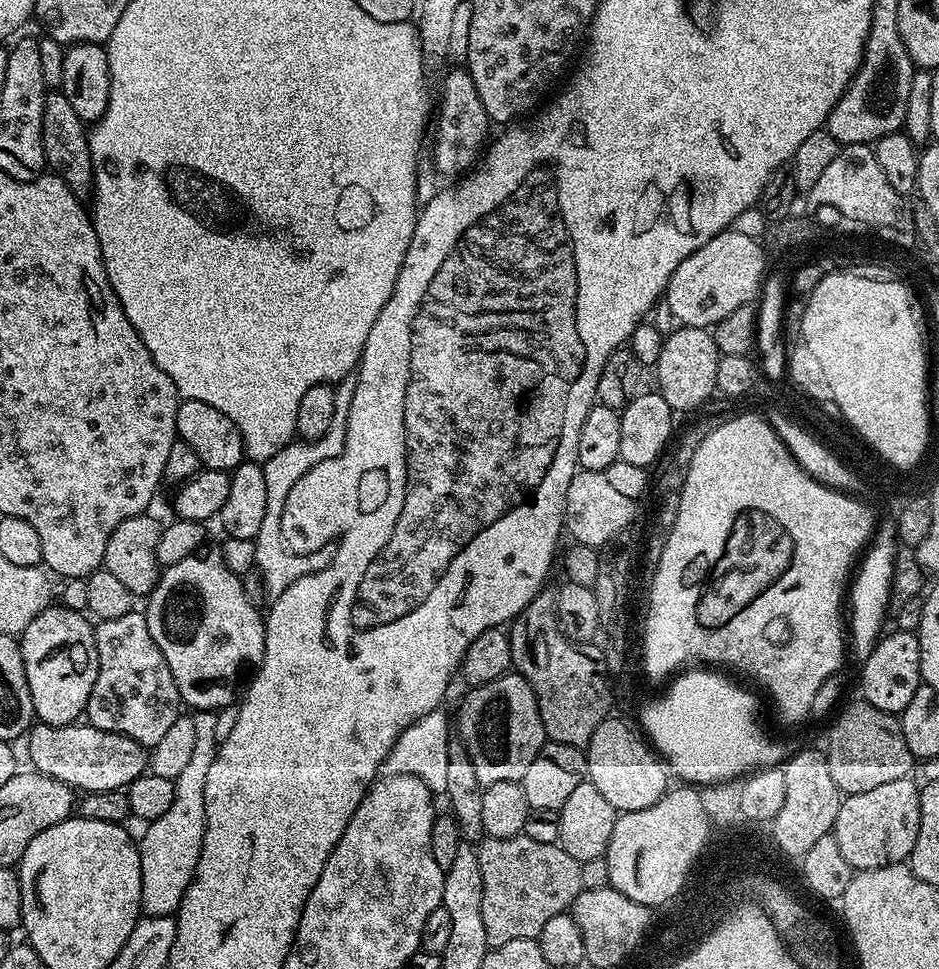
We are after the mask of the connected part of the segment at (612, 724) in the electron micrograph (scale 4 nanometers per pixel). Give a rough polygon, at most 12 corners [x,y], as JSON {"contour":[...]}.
{"contour":[[624,720],[586,745],[587,783],[617,813],[646,810],[670,772]]}

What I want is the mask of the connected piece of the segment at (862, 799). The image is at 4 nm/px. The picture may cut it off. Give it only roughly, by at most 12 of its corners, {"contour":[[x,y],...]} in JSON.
{"contour":[[912,778],[844,796],[831,835],[856,872],[905,863]]}

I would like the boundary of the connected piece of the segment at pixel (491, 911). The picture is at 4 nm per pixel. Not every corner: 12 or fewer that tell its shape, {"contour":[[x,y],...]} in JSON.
{"contour":[[485,839],[489,949],[536,940],[582,890],[559,843]]}

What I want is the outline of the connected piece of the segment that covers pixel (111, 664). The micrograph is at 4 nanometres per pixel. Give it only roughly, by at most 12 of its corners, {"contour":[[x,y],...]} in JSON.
{"contour":[[143,611],[99,621],[87,723],[151,750],[182,714]]}

